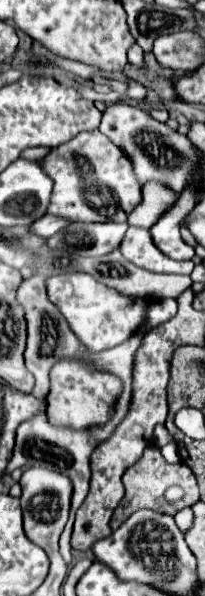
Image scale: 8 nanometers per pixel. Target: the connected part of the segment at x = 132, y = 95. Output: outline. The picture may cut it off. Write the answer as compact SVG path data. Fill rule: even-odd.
M128 80L126 82L126 86L128 86L128 90L126 90L126 96L130 98L130 100L142 100L144 96L146 96L146 88L140 84L140 82L136 82L136 80Z

